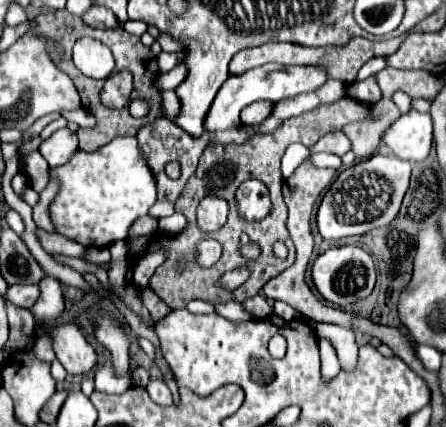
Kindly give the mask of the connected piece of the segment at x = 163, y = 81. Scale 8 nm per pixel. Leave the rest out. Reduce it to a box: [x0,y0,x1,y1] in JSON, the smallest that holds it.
[159,64,187,90]

